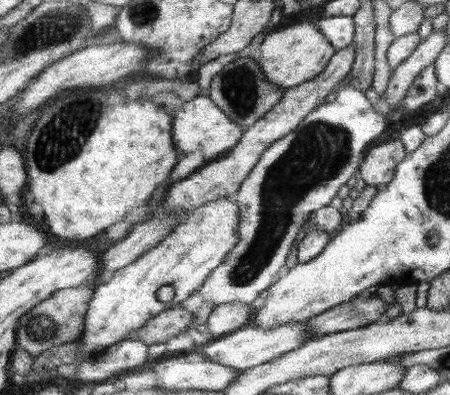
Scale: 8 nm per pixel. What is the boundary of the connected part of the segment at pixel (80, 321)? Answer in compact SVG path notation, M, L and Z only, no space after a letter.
M83 285L54 291L49 299L44 299L32 307L19 320L16 329L17 347L38 356L55 345L77 341L84 332L84 317L93 292L93 287Z

